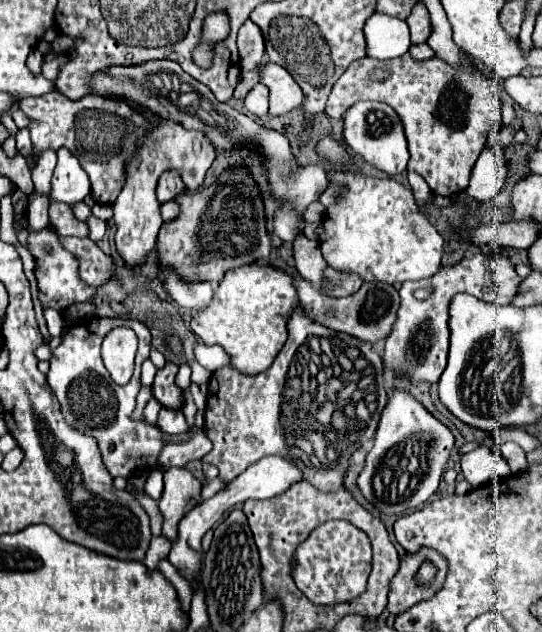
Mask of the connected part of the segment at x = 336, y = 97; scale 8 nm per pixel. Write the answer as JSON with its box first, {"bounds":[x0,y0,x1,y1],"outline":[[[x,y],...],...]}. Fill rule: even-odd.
{"bounds":[324,52,500,196],"outline":[[[408,52],[384,61],[366,56],[352,62],[336,80],[324,112],[340,120],[344,112],[360,100],[378,100],[392,106],[402,120],[408,140],[408,170],[416,170],[428,182],[432,194],[456,196],[452,192],[460,192],[468,186],[472,168],[492,130],[490,122],[486,122],[486,104],[500,104],[496,94],[500,82],[488,72],[484,66],[478,66],[478,72],[470,74],[468,68],[452,68],[436,56],[417,61]],[[374,68],[386,70],[388,76],[384,80],[368,78],[366,74]]]}

